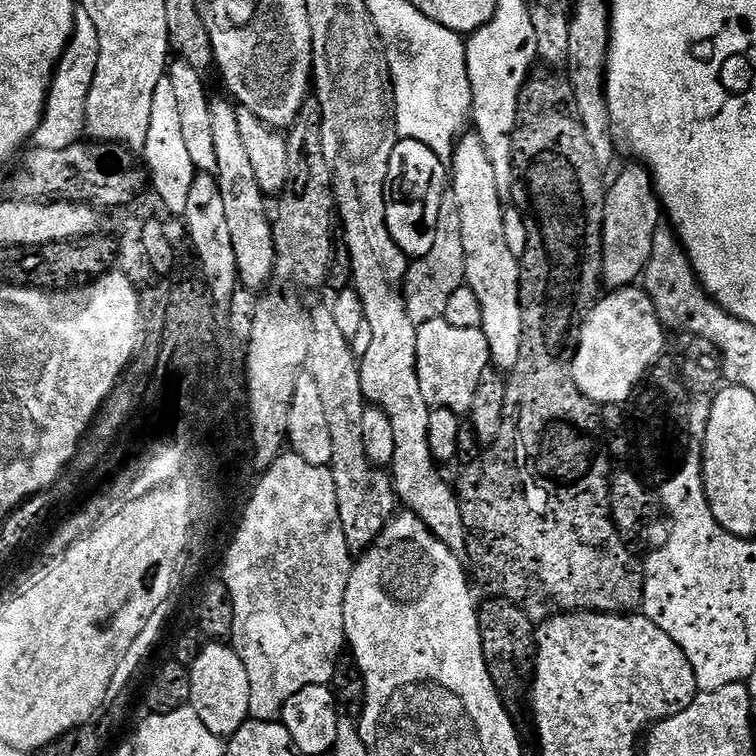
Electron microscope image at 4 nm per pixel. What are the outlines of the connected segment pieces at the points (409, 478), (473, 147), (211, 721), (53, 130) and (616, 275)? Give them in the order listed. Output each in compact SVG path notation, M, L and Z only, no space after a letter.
M404 409L387 411L386 414L395 441L390 475L397 499L451 550L461 551L466 544L461 508L457 504L455 489L449 483L446 484L436 469L439 467L430 450L428 416L413 416Z
M474 130L463 133L456 141L450 161L452 184L450 190L458 198L458 210L462 213L462 247L466 250L466 286L474 290L478 306L482 306L480 329L486 334L488 355L491 363L500 370L511 370L518 362L518 350L522 348L522 306L520 305L520 261L506 242L506 222L504 221L505 201L500 201L502 190L494 178L494 166L486 158L482 138Z
M224 642L205 643L198 658L190 665L190 707L202 718L202 726L210 730L210 734L221 738L232 737L249 719L250 710L250 678L246 678L246 666L242 658L238 658L235 648Z
M83 10L77 11L72 37L62 54L60 63L56 65L52 87L48 90L48 104L44 108L44 119L40 121L40 126L36 129L34 137L35 147L58 150L59 148L68 148L73 142L81 139L86 128L84 123L86 98L90 94L99 49L98 30L94 27L90 14L86 14Z
M632 162L629 168L621 170L620 177L613 184L611 181L610 187L604 193L602 280L609 289L627 288L643 277L644 267L650 262L650 250L654 250L654 234L661 224L662 205L649 173L639 163Z

